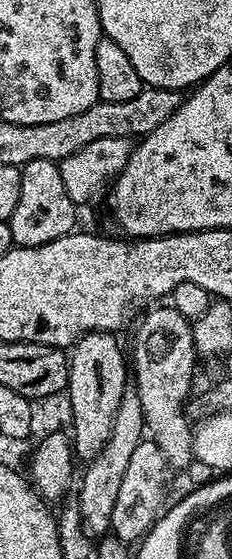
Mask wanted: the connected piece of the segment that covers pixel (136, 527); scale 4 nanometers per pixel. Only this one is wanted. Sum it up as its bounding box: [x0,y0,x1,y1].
[111,439,169,543]

